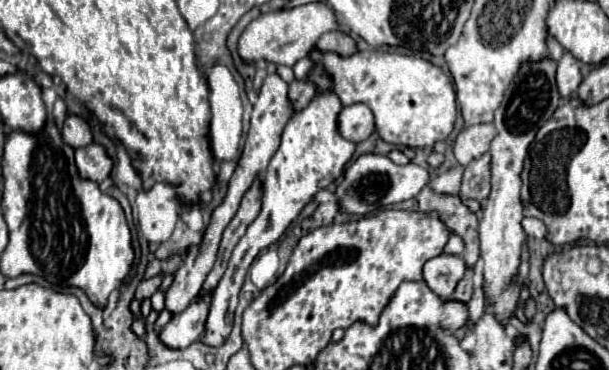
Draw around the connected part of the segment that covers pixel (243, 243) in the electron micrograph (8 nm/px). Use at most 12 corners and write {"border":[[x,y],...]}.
{"border":[[317,94],[287,122],[263,206],[211,292],[201,342],[221,346],[255,256],[343,174],[355,144]]}

